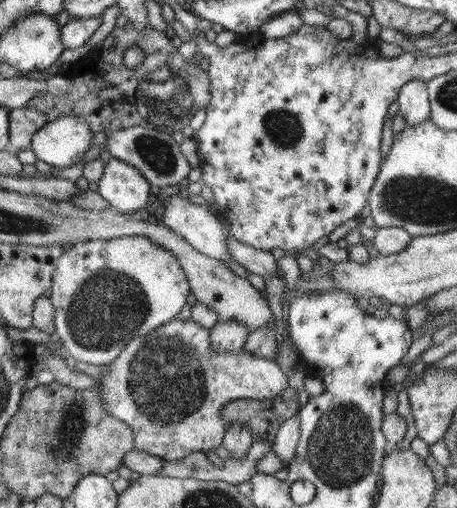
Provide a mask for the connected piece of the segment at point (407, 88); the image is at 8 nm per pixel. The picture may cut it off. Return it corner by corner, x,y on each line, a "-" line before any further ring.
409,80
404,84
396,101
407,127
417,127
425,120
430,120
428,86
422,80

